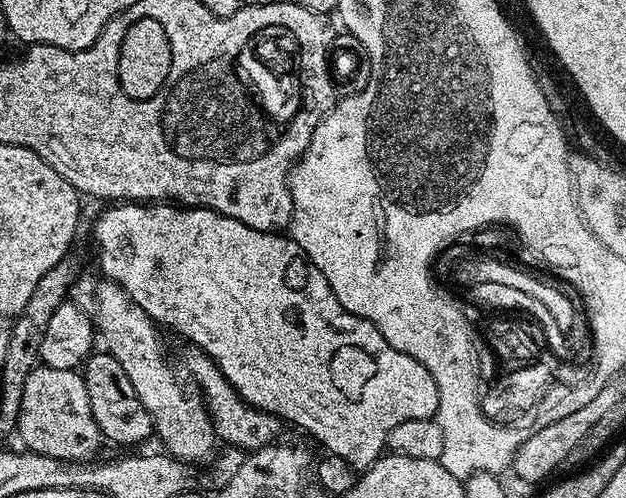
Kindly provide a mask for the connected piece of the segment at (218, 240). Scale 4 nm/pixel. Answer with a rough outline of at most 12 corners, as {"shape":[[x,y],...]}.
{"shape":[[114,204],[107,279],[365,472],[436,380],[304,248]]}

